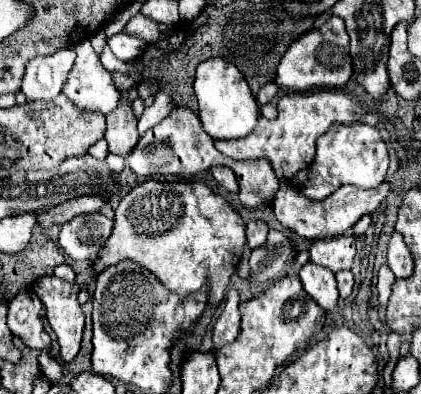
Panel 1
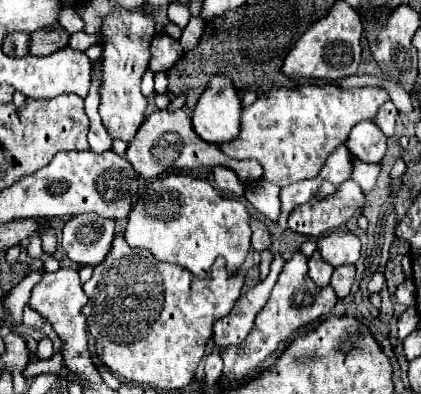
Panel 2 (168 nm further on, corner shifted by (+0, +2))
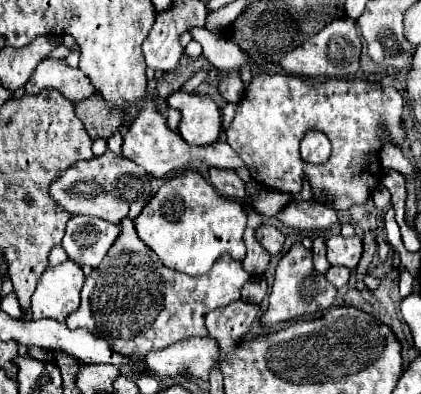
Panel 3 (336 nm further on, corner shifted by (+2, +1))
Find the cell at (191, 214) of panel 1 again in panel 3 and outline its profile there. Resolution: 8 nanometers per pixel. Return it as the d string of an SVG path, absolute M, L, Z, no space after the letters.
M196 171L178 173L166 179L156 195L146 203L142 213L134 219L134 227L138 237L166 267L192 277L208 273L222 253L228 253L234 261L242 261L246 255L242 237L246 227L244 207L238 201L218 195Z

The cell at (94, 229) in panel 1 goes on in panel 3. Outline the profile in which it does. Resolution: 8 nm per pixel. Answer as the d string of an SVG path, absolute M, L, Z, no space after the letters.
M76 215L66 223L66 235L62 239L62 247L70 261L76 265L90 265L98 267L102 259L106 257L108 249L116 241L120 233L120 227L98 219L98 217L86 217Z

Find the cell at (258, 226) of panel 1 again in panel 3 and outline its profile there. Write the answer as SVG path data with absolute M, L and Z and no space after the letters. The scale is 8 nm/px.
M260 225L254 235L256 235L258 243L260 243L270 255L278 255L278 253L282 251L282 247L284 247L284 235L282 235L276 227L272 227L272 225Z

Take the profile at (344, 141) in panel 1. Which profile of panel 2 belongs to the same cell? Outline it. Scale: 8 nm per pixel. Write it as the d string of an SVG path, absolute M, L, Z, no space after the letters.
M354 160L352 180L358 182L358 186L362 188L364 194L368 194L372 190L372 186L376 184L378 172L380 172L380 164L364 164L360 160Z

